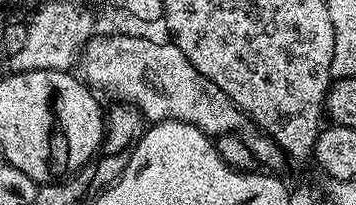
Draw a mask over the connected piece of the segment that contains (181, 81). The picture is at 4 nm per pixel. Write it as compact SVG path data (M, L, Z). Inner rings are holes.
M133 34L94 36L81 51L80 66L80 73L90 87L114 94L118 103L134 106L150 123L186 122L210 136L240 134L266 171L281 172L287 165L279 147L246 118L219 84L211 84L211 80L207 80L207 76L203 76L203 72L199 72L199 68L195 68L195 64L191 64L172 41L152 42Z

